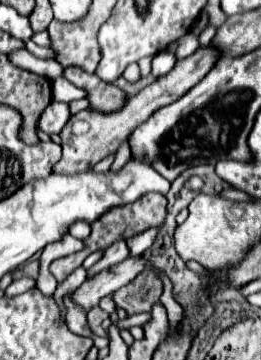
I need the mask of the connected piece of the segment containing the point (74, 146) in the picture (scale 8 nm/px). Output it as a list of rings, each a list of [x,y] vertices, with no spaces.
[[[215,46],[197,48],[195,54],[183,58],[183,60],[177,60],[177,64],[175,64],[175,68],[171,72],[167,72],[165,76],[159,76],[153,84],[145,86],[139,94],[131,96],[121,110],[103,114],[99,110],[87,108],[87,110],[79,112],[79,114],[71,116],[71,120],[67,122],[67,126],[63,128],[63,134],[61,134],[61,140],[63,140],[63,158],[55,164],[53,172],[59,172],[59,174],[77,174],[77,172],[87,170],[89,166],[95,166],[105,156],[117,152],[119,144],[125,138],[129,138],[129,134],[139,124],[143,124],[155,110],[159,110],[159,108],[167,106],[167,104],[175,102],[179,96],[183,96],[185,92],[189,92],[215,66],[215,62],[219,58],[221,58],[221,52]]]

